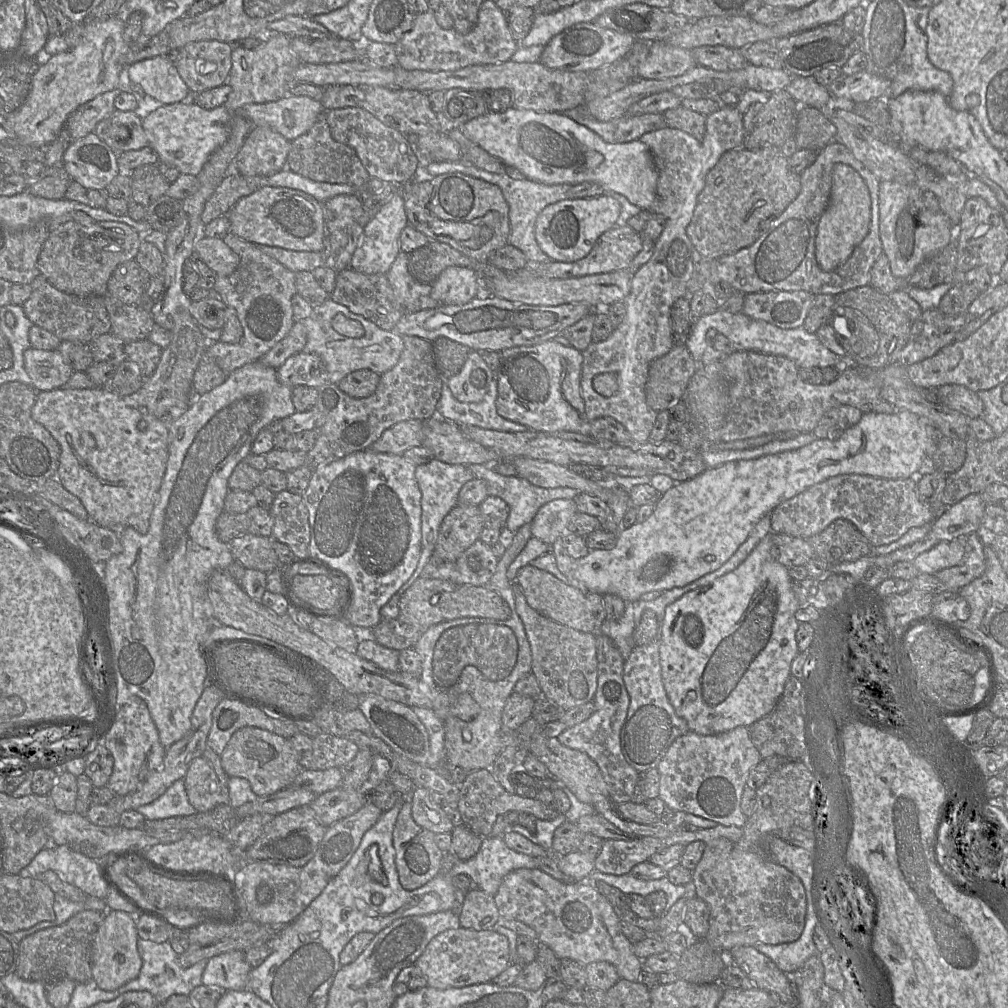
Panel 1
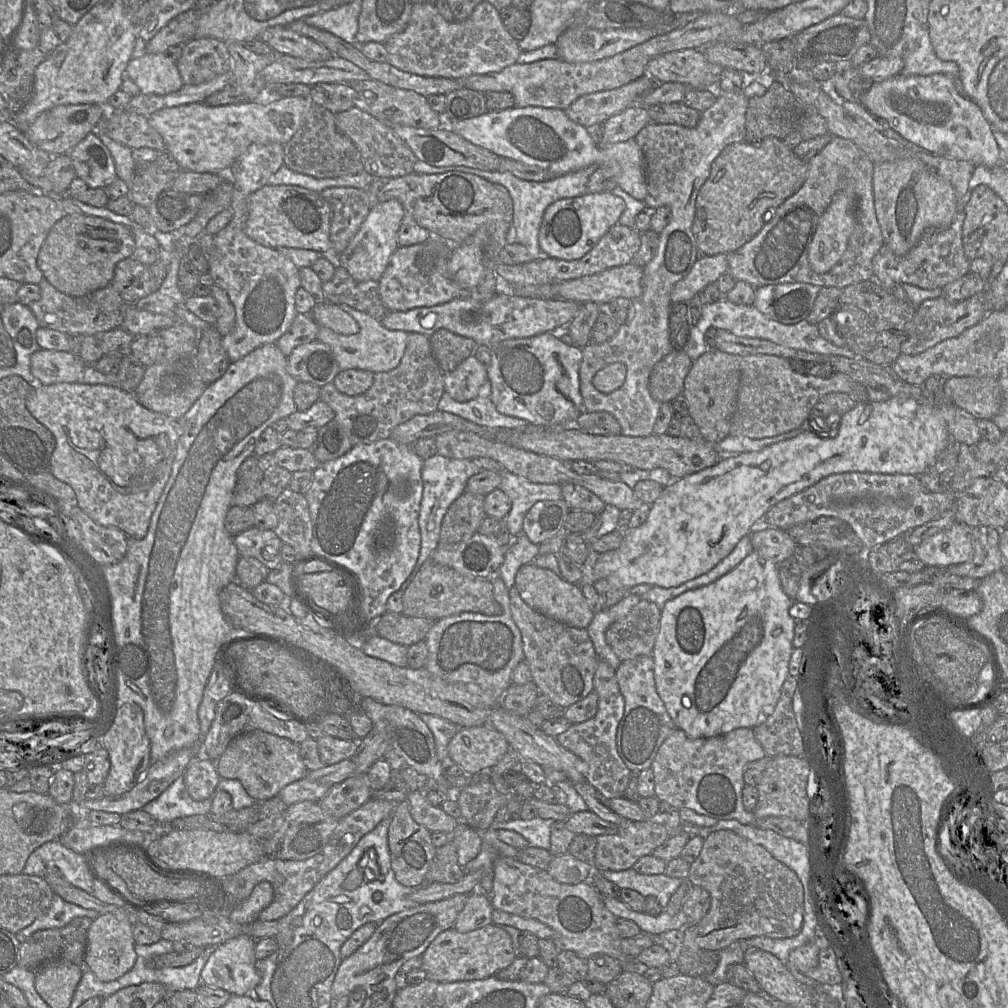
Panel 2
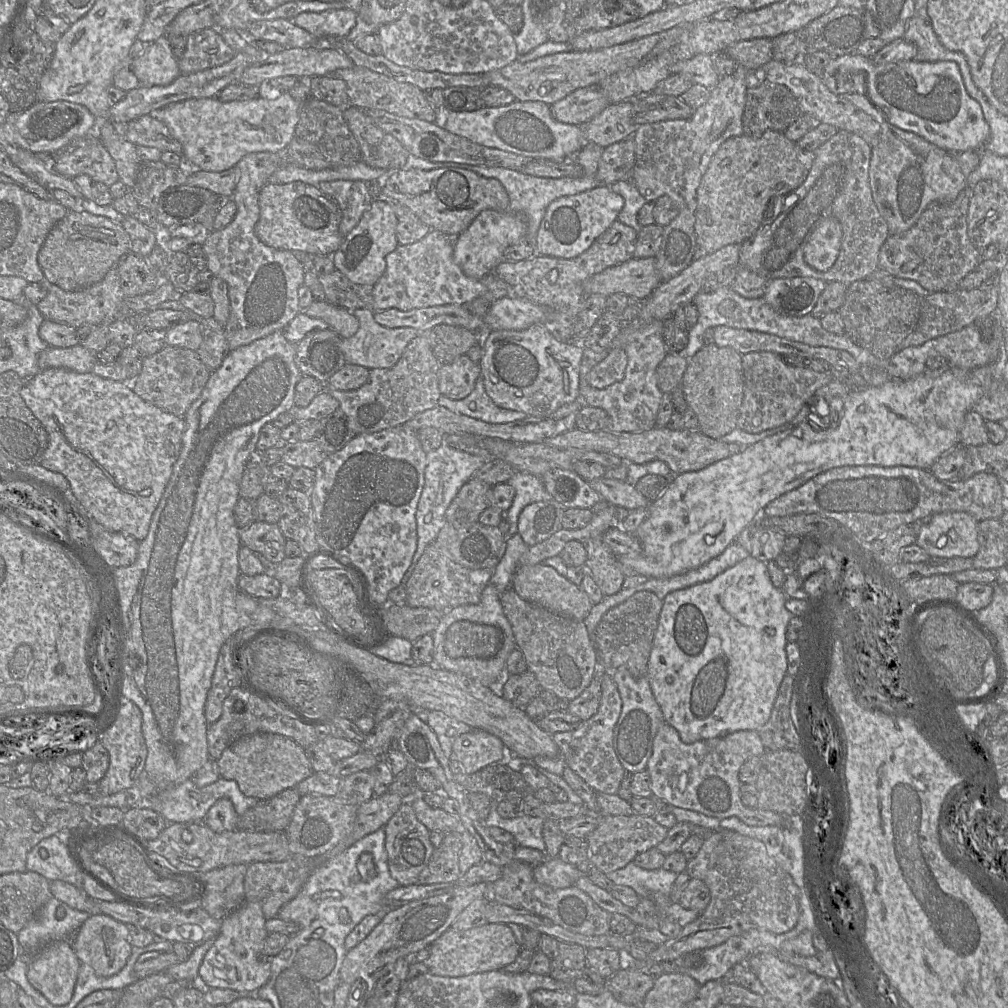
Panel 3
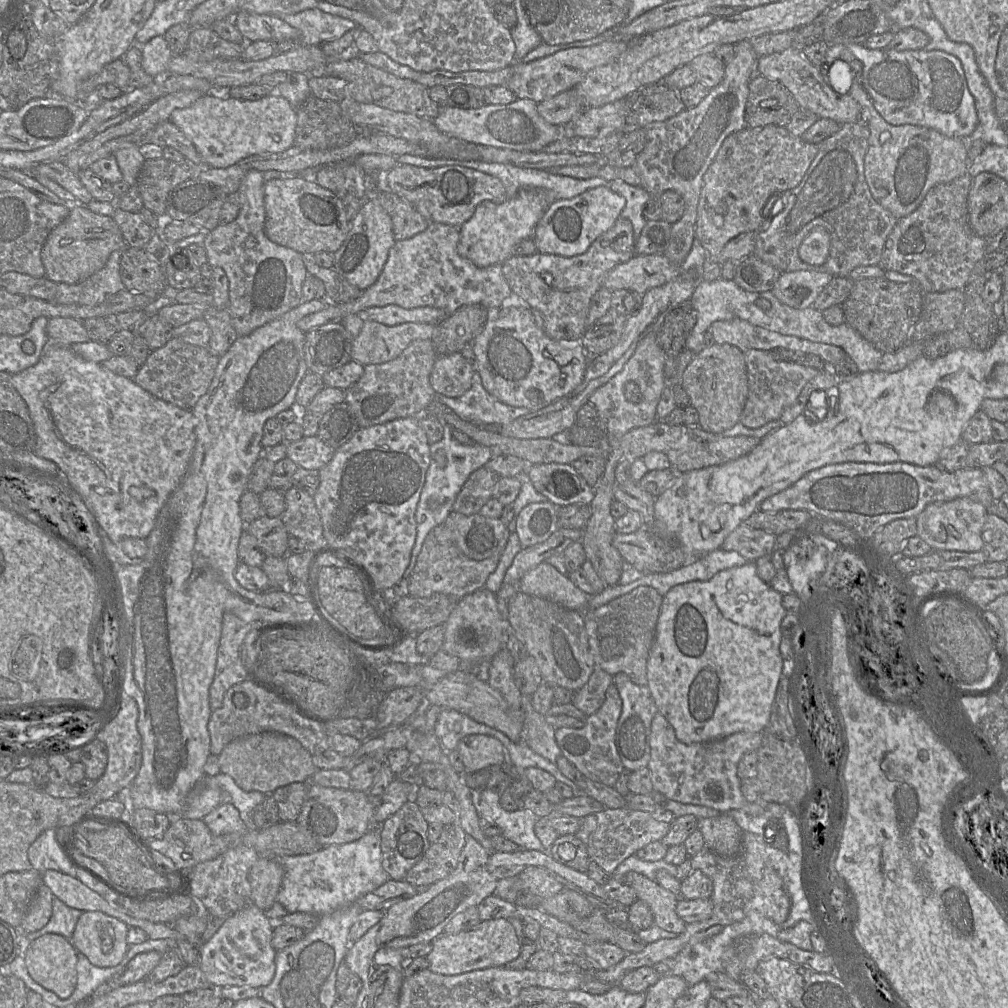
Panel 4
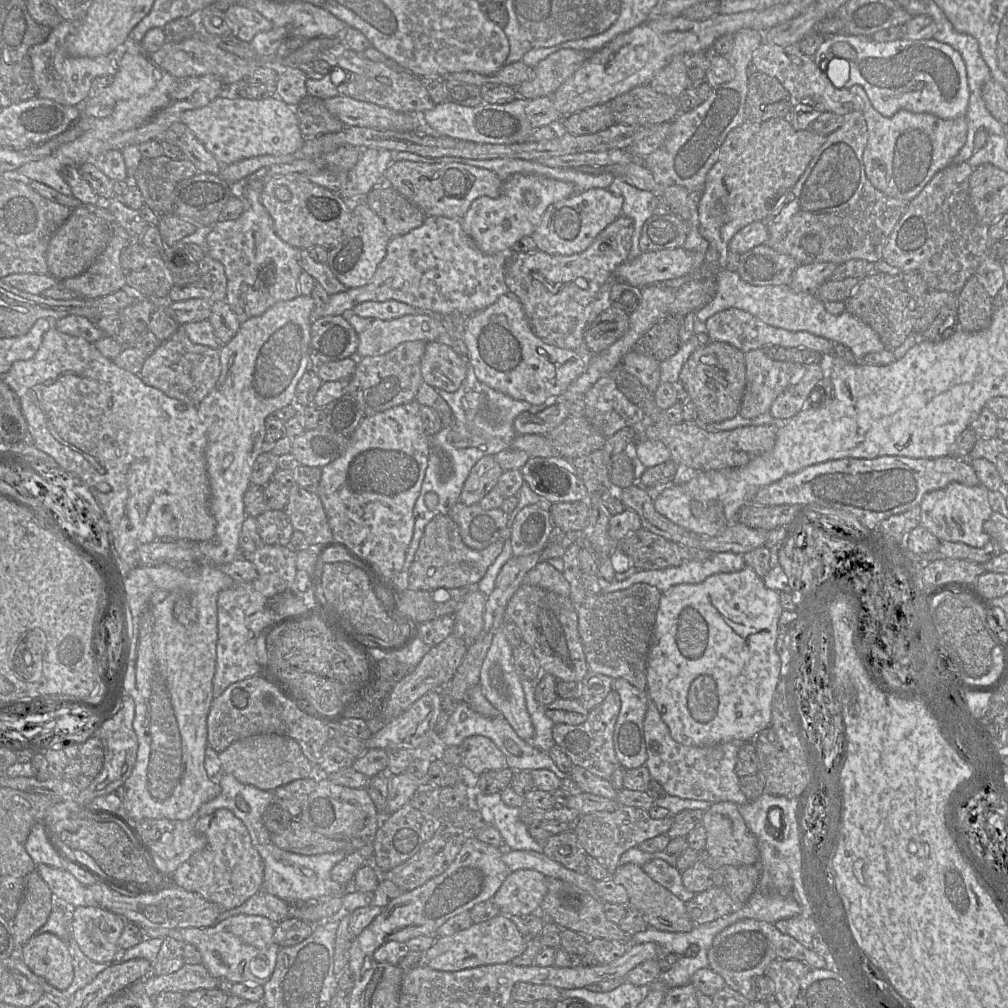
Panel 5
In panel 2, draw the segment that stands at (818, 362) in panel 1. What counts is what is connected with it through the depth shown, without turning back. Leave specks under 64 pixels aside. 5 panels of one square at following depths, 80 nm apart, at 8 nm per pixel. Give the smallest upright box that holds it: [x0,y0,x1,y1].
[683,296,858,361]

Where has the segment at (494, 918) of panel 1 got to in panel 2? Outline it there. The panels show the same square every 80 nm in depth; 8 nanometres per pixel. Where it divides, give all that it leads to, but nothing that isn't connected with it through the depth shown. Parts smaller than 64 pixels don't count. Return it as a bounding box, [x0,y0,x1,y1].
[453,890,493,933]

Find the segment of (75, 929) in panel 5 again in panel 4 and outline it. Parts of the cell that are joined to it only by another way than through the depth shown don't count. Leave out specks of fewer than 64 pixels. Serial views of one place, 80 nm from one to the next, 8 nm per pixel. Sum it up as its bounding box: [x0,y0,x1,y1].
[71,911,128,968]

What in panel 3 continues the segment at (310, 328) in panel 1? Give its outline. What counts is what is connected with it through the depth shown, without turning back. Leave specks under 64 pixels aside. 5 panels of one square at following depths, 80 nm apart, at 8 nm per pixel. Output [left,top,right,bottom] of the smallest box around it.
[340,309,423,369]

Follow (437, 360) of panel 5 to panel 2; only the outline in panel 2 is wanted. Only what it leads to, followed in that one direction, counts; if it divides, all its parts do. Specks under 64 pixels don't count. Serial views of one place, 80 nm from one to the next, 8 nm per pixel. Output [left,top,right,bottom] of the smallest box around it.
[444,354,488,402]

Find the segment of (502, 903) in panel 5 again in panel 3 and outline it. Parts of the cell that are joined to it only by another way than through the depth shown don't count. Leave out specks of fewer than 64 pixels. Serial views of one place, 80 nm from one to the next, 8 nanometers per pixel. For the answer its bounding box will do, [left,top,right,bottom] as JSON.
[533,857,583,889]

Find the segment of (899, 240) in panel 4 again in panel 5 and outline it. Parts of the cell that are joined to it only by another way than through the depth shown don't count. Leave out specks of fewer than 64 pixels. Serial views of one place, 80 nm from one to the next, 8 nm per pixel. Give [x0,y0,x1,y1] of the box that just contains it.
[883,162,989,293]

